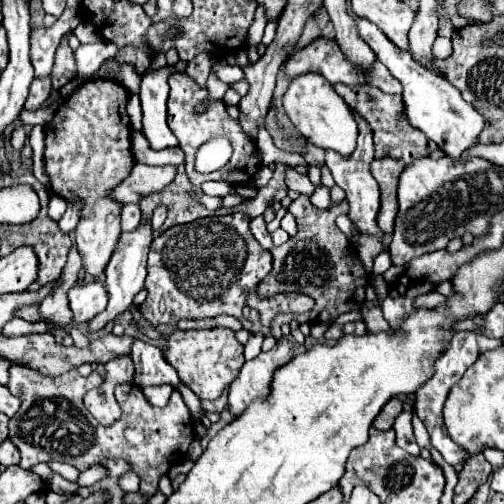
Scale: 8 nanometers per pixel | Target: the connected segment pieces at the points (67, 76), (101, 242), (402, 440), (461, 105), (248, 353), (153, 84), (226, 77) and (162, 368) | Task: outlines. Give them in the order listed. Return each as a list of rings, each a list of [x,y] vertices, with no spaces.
[[[67,34],[63,36],[63,42],[59,44],[57,54],[55,54],[55,64],[51,72],[53,88],[65,86],[73,78],[75,78],[75,58],[73,58],[73,50],[69,48],[69,34]]]
[[[109,78],[87,80],[57,108],[53,120],[45,124],[43,156],[49,188],[67,202],[81,200],[83,204],[83,212],[75,228],[75,242],[83,254],[85,272],[93,278],[103,274],[121,234],[119,212],[123,204],[111,198],[111,192],[135,166],[127,100],[129,92],[123,84]]]
[[[401,412],[397,418],[395,418],[395,424],[393,424],[393,430],[397,432],[397,446],[401,446],[403,450],[407,450],[409,454],[419,454],[419,446],[415,442],[415,436],[413,436],[413,426],[411,426],[411,412]]]
[[[357,18],[357,32],[359,36],[373,48],[373,52],[379,56],[379,62],[383,62],[391,74],[403,84],[403,102],[407,106],[407,118],[409,122],[419,128],[429,140],[433,140],[447,156],[459,158],[461,152],[471,148],[483,128],[483,116],[461,98],[461,92],[443,76],[419,66],[411,52],[401,50],[395,46],[373,22],[367,18]]]
[[[259,334],[249,336],[249,342],[245,344],[245,352],[243,352],[245,360],[251,360],[261,352],[261,342],[263,342],[263,336],[259,336]]]
[[[179,60],[173,66],[147,70],[141,82],[141,106],[143,106],[143,134],[149,146],[155,150],[179,144],[167,126],[167,78],[175,68],[185,68],[187,62]]]
[[[221,64],[219,66],[221,70],[219,70],[219,78],[223,80],[223,82],[235,82],[235,80],[243,80],[245,78],[245,74],[243,74],[243,70],[239,68],[239,66],[229,66],[229,64]]]
[[[133,338],[131,356],[135,362],[135,384],[137,386],[155,386],[155,384],[171,384],[173,388],[179,384],[179,376],[175,368],[165,360],[163,352],[145,338]]]

